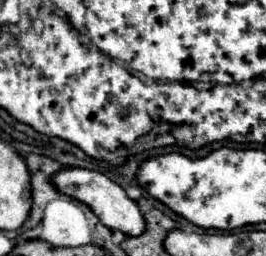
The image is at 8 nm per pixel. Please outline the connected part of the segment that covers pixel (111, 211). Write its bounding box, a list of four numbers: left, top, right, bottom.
[53,168,147,236]

